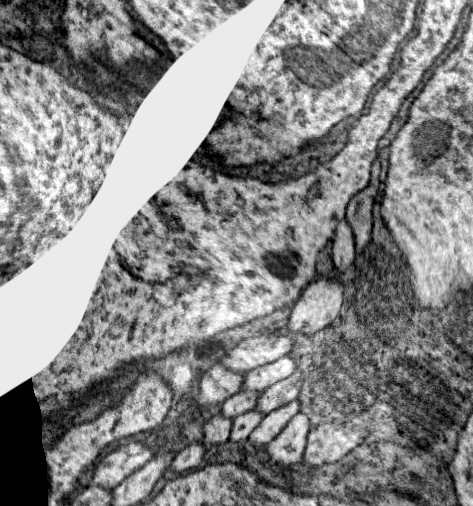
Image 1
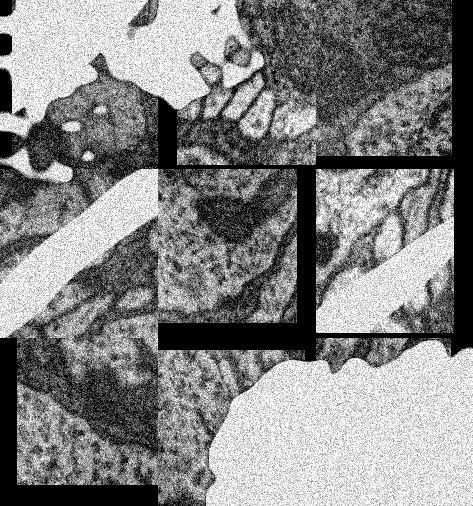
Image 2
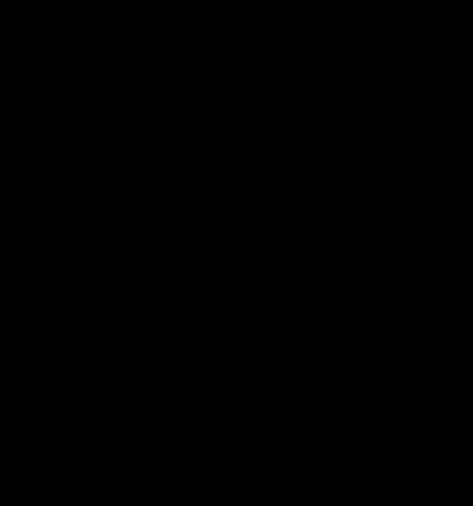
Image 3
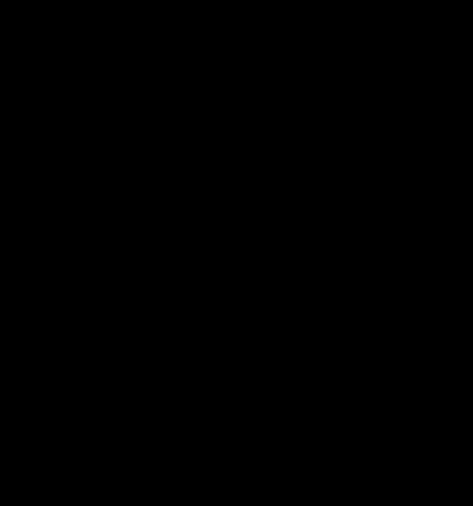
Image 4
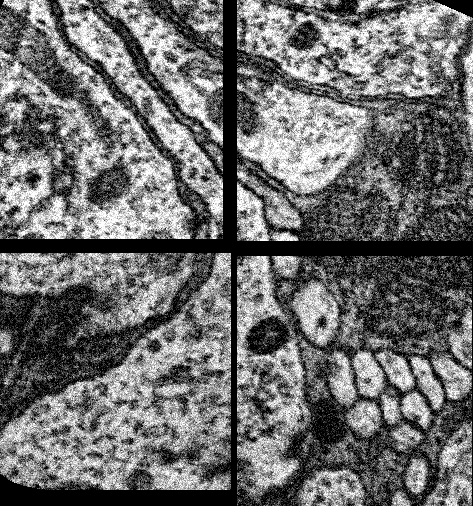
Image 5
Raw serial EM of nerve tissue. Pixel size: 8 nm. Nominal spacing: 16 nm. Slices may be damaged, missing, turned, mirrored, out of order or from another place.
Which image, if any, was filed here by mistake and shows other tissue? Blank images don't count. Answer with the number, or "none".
none

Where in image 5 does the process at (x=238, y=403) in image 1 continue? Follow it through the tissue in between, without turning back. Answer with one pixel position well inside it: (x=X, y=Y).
(x=390, y=401)

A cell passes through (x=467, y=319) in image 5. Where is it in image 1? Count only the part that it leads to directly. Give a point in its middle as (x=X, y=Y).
(x=329, y=444)

